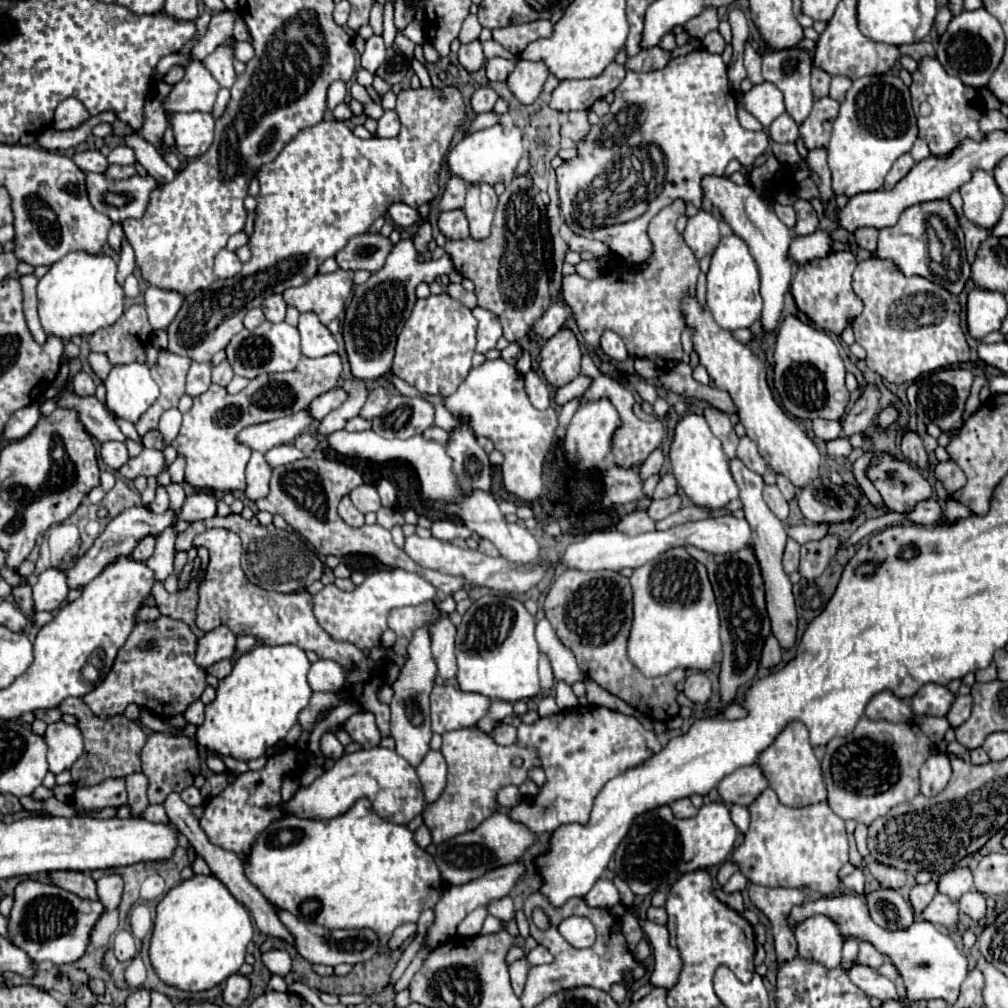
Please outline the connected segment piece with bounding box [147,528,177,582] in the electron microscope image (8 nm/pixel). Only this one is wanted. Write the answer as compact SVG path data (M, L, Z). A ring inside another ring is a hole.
M167 528L159 538L157 538L157 548L153 556L147 560L147 566L153 570L155 580L163 582L169 574L173 574L173 556L175 556L175 532L173 528Z

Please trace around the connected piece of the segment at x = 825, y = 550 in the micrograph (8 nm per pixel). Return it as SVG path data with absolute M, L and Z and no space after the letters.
M827 534L817 542L807 542L801 546L801 564L799 574L807 580L813 580L823 574L827 564L835 558L841 538L837 534Z

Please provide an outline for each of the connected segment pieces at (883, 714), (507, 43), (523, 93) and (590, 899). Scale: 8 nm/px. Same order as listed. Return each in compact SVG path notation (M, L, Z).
M883 690L875 694L869 700L865 714L871 720L889 720L889 722L911 722L915 718L909 702L891 694L891 690Z
M535 20L527 24L513 24L493 30L493 40L505 46L511 54L519 56L527 44L539 38L549 38L553 34L553 24L549 20Z
M519 60L507 84L523 104L533 104L539 98L547 78L549 78L549 70L543 62Z
M597 880L595 886L589 890L589 894L585 896L585 902L589 906L599 906L599 908L613 908L615 904L619 904L619 892L615 888L615 884L611 880Z

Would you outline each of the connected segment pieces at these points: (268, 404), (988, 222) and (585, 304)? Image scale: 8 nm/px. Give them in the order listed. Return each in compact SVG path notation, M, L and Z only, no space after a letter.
M327 354L323 358L301 356L295 370L281 372L281 374L259 376L259 378L251 380L251 384L245 390L241 390L239 394L229 394L223 386L211 384L205 394L197 396L193 400L191 410L183 414L183 424L181 424L179 436L171 442L171 446L175 446L177 452L187 462L187 466L185 466L185 482L189 482L197 490L231 490L231 492L239 490L239 492L243 492L245 486L247 486L245 484L245 468L247 468L247 462L251 458L251 450L237 442L239 430L245 428L245 426L269 422L269 420L283 418L283 416L299 412L299 410L305 410L313 398L317 398L319 394L325 394L325 392L329 392L331 388L337 386L341 370L343 370L343 364L341 364L339 354Z
M973 170L971 180L965 182L959 192L963 198L963 214L967 220L987 230L997 224L1005 206L1005 198L997 188L991 172Z
M675 200L649 222L647 234L653 244L651 258L639 264L621 260L615 268L601 270L601 276L595 280L581 278L579 274L563 276L563 300L573 308L575 322L587 344L597 348L601 332L613 330L623 338L633 358L653 360L661 370L673 368L675 362L683 360L681 332L685 324L679 314L679 300L685 292L695 292L699 274L699 260L675 228L683 212L685 202Z

